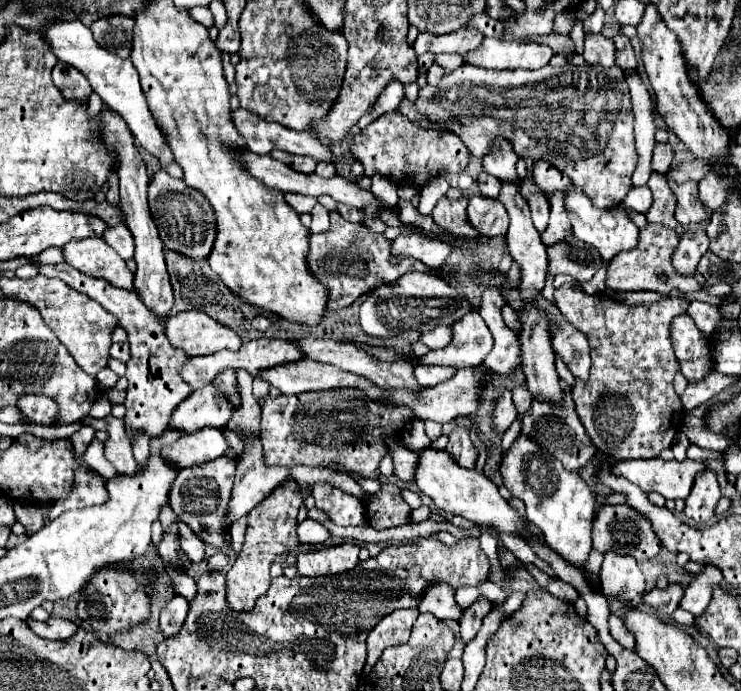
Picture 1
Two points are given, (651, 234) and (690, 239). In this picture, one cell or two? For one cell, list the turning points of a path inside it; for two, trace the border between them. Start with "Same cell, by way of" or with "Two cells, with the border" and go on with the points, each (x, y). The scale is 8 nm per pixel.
Two cells, with the border (679, 235), (678, 246), (675, 246), (673, 254), (671, 254), (671, 264), (674, 266), (675, 272), (678, 272), (679, 276), (694, 276)

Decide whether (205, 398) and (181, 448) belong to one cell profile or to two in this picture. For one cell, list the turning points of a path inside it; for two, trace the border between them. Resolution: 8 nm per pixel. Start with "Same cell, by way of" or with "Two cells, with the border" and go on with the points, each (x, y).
Two cells, with the border (185, 434), (195, 433), (196, 431), (199, 431), (200, 429), (205, 429), (206, 427), (221, 429)

